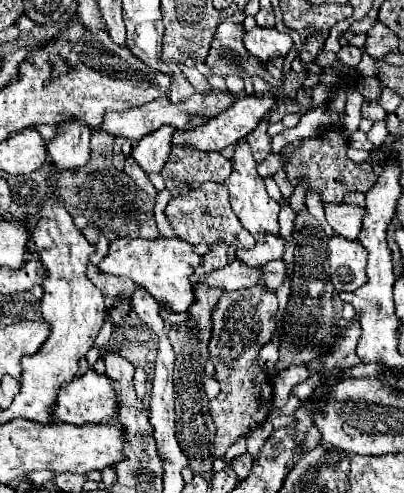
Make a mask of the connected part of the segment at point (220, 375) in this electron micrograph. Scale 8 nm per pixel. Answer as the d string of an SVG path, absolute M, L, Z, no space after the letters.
M257 283L243 291L225 293L213 311L213 335L209 351L217 371L215 379L221 385L219 397L209 401L209 413L217 429L213 443L213 459L223 457L227 447L233 445L239 435L249 433L255 425L263 423L271 413L273 387L269 385L267 375L261 371L255 359L257 351L275 333L275 313L277 313L277 295L275 291L267 291L263 283Z

